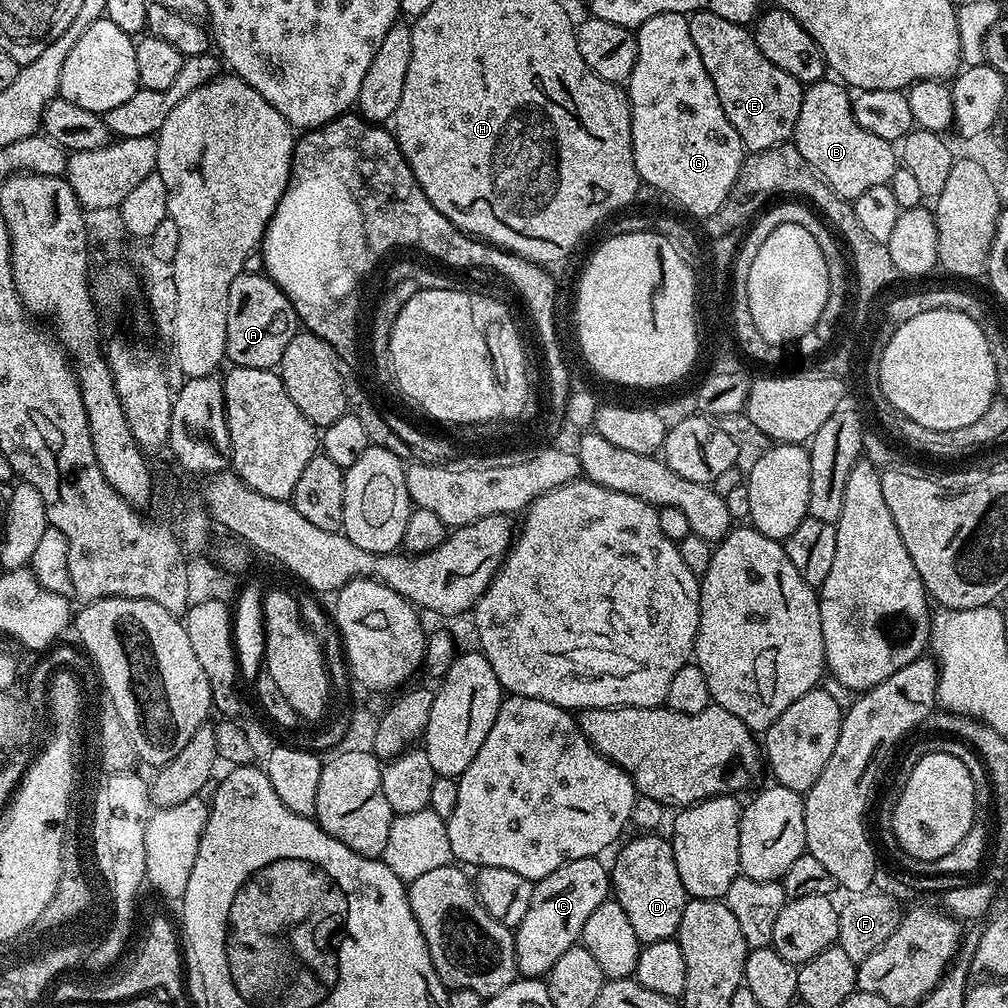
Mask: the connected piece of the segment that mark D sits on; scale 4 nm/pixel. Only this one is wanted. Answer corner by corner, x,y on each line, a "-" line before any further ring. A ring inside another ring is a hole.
636,834
610,864
610,892
626,910
626,918
641,945
673,939
682,922
682,910
690,899
688,891
678,878
674,850
660,834

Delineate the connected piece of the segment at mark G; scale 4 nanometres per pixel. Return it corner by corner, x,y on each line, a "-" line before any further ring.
658,14
635,29
638,42
638,58
634,70
626,81
626,91
632,111
632,145
634,146
634,166
641,181
656,186
669,195
672,202
680,203
688,212
699,218
707,218
726,202
726,194
738,178
746,149
738,130
730,126
722,102
718,102
718,90
702,66
702,54
690,38
688,17
682,14

